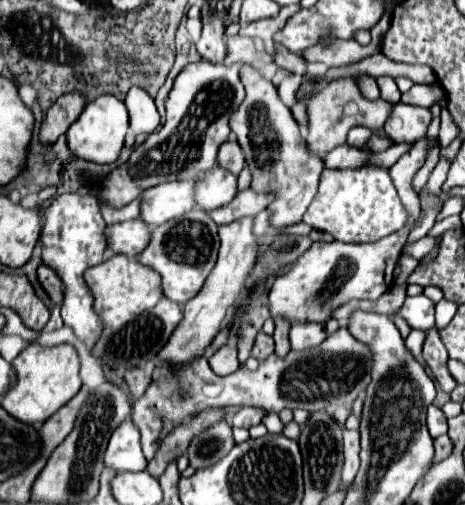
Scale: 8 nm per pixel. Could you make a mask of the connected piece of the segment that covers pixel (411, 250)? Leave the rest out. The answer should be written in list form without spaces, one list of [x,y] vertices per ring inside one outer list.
[[[426,236],[426,238],[420,238],[416,242],[406,242],[404,248],[402,248],[402,254],[408,254],[412,256],[414,260],[422,260],[426,254],[430,254],[432,250],[436,248],[436,238],[434,236]]]

